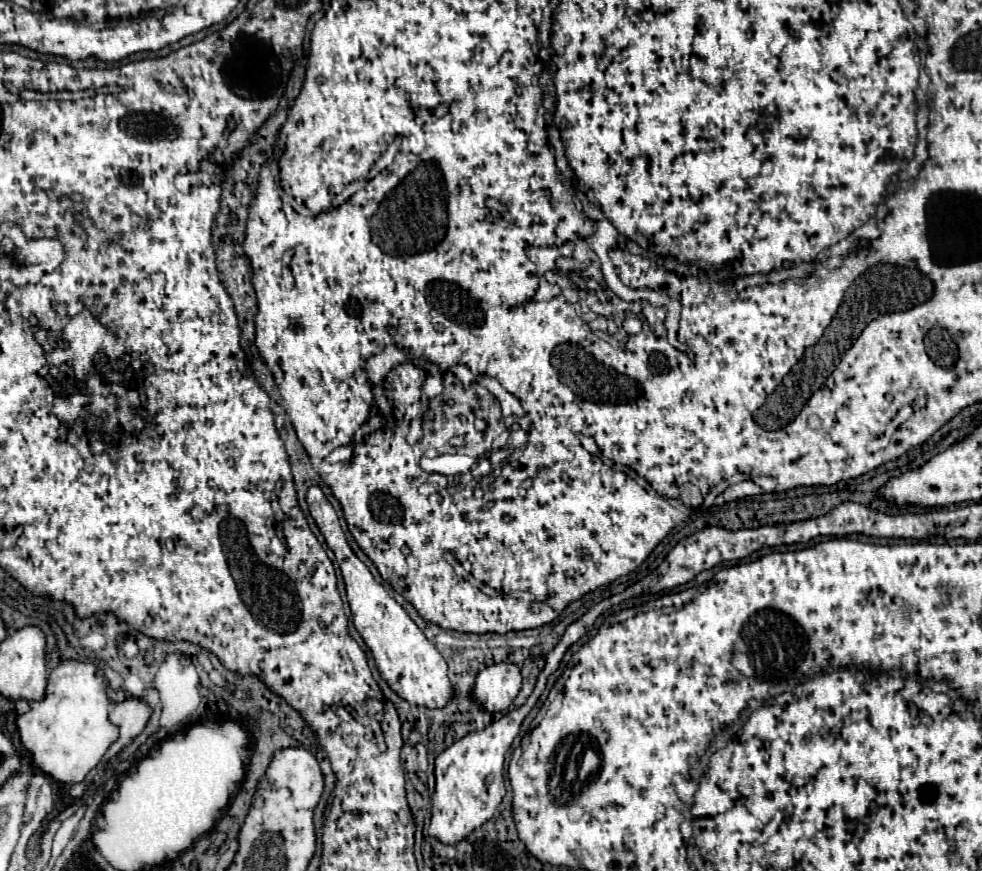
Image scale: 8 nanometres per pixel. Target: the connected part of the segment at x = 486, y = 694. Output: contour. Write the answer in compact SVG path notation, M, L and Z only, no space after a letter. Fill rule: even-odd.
M500 662L486 666L482 672L478 672L472 698L490 714L502 712L512 704L520 688L522 688L520 666Z

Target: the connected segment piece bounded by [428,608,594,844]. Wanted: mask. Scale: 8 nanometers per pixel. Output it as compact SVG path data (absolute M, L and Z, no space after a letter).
M594 608L588 610L574 624L570 624L566 628L562 640L550 650L550 654L546 658L546 666L544 666L542 674L538 676L536 688L534 688L534 692L530 694L530 698L526 700L524 706L520 706L516 710L510 710L500 720L496 720L483 730L464 736L462 740L454 742L448 750L444 750L435 759L436 787L434 794L431 796L432 815L428 828L428 833L432 838L440 840L442 844L456 844L456 842L464 840L474 828L482 826L484 822L488 822L494 816L498 804L502 802L502 798L506 794L506 786L504 786L504 756L506 756L506 750L512 746L512 740L518 736L522 720L530 714L530 710L538 702L540 694L544 692L548 676L554 674L554 670L560 666L566 650L574 642L578 642L584 634L588 634L592 628L594 628Z

